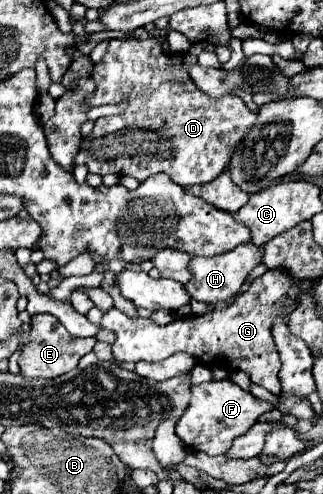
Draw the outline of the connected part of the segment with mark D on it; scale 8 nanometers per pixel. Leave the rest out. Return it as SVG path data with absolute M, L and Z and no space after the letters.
M110 40L100 64L94 64L92 78L96 90L86 98L90 107L108 102L118 104L128 96L128 108L120 116L98 118L90 136L84 136L74 166L88 166L88 172L106 176L132 176L144 182L148 176L164 172L180 186L206 184L228 164L234 146L252 130L256 114L238 96L208 98L188 76L188 66L196 62L190 54L164 54L162 44L146 40Z

